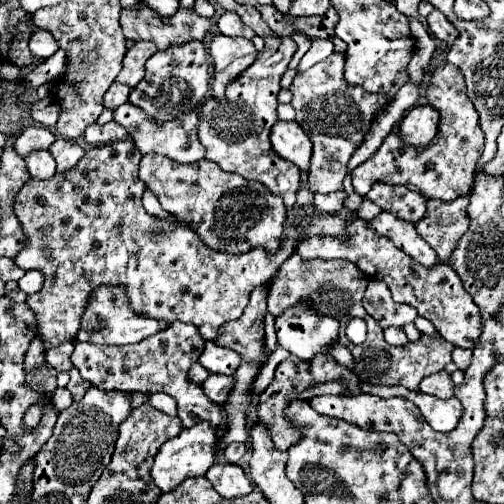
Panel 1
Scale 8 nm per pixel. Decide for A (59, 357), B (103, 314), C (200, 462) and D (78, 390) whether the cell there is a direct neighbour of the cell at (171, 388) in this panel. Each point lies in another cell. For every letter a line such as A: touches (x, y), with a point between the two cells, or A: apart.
A: touches (70, 355)
B: touches (121, 344)
C: touches (204, 420)
D: touches (82, 376)

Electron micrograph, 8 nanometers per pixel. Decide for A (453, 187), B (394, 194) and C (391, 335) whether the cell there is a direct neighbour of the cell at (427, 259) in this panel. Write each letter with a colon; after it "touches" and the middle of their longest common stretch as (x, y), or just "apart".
A: apart
B: touches (398, 216)
C: apart

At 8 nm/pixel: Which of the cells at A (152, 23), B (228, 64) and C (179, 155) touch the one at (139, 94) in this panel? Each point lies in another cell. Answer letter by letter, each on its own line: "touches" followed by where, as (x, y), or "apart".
A: touches (182, 44)
B: touches (209, 61)
C: touches (156, 120)

